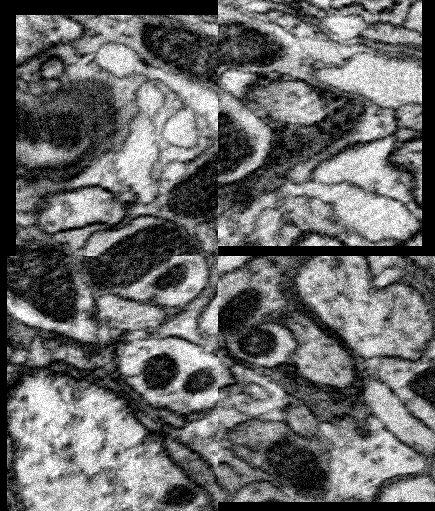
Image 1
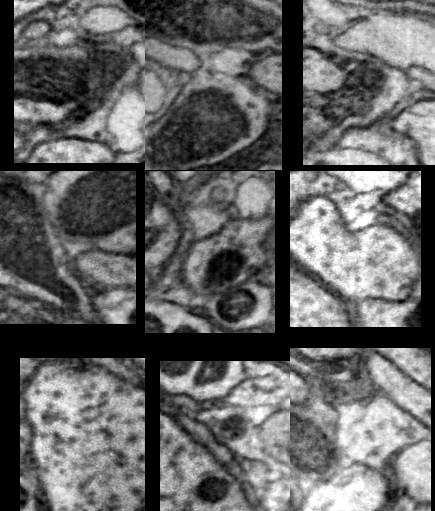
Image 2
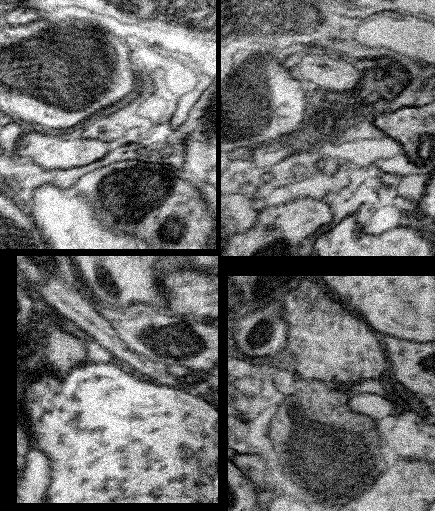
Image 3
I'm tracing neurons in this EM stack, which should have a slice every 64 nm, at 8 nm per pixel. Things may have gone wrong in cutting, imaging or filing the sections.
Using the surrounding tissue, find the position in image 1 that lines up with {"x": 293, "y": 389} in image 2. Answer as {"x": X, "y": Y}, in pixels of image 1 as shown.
{"x": 297, "y": 413}

